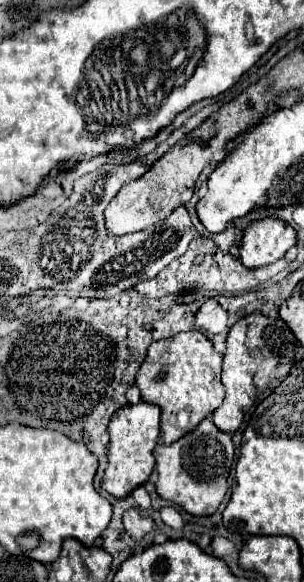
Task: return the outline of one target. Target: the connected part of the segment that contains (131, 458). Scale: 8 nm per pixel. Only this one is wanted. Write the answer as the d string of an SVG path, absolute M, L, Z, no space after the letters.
M140 401L138 405L126 405L118 409L108 425L108 467L102 477L102 489L116 499L128 497L136 487L144 485L154 469L154 447L160 437L160 409Z

